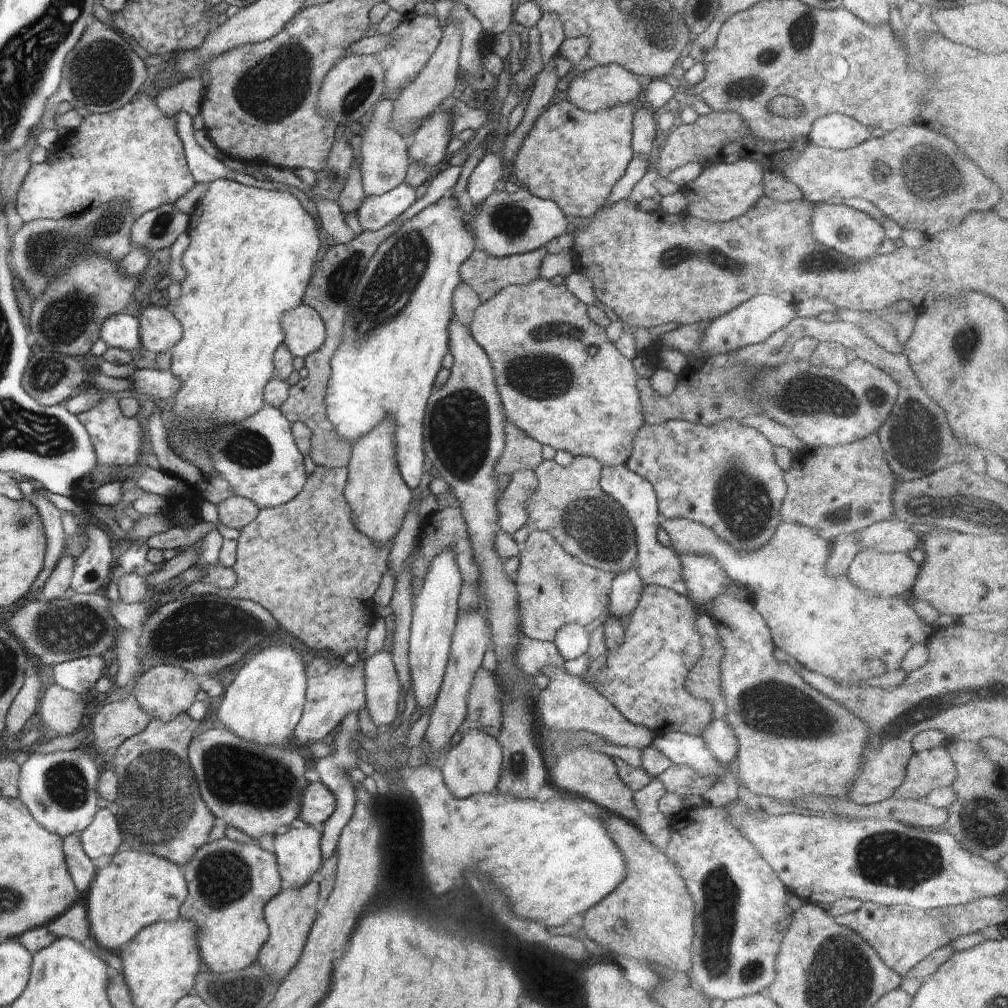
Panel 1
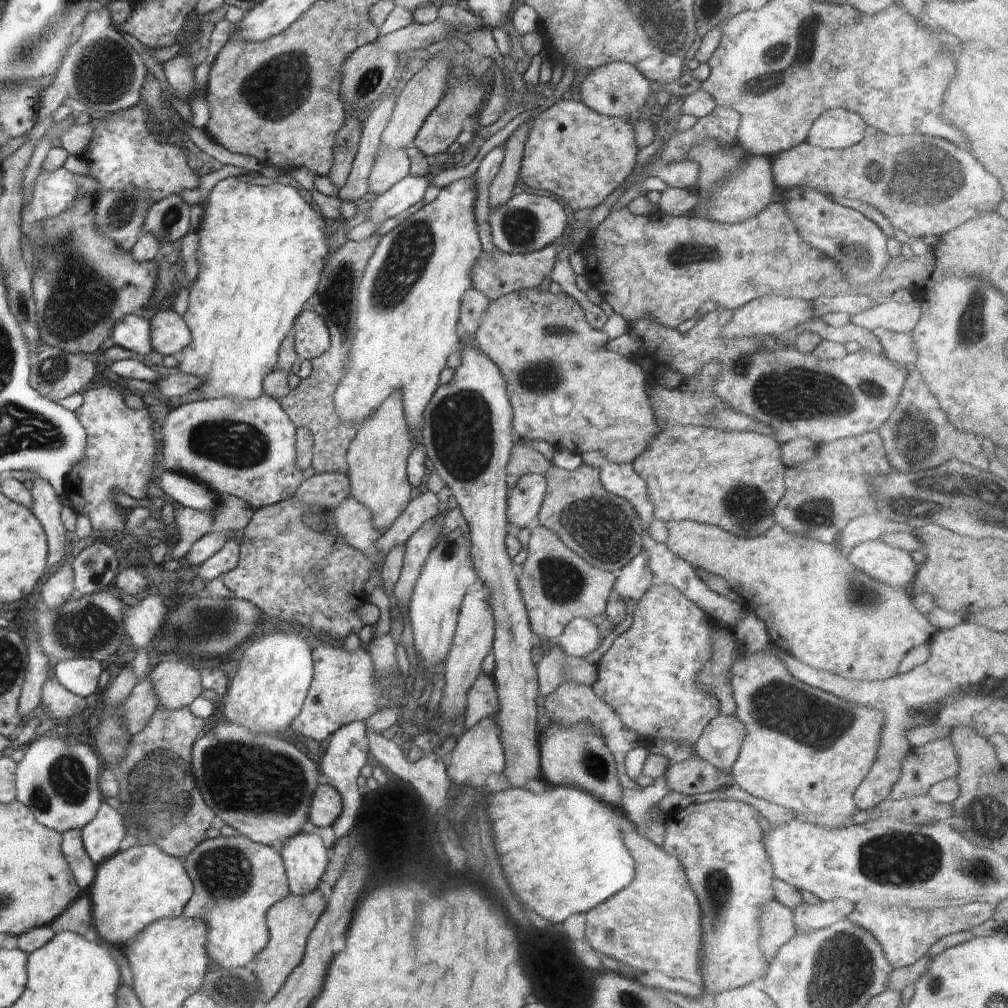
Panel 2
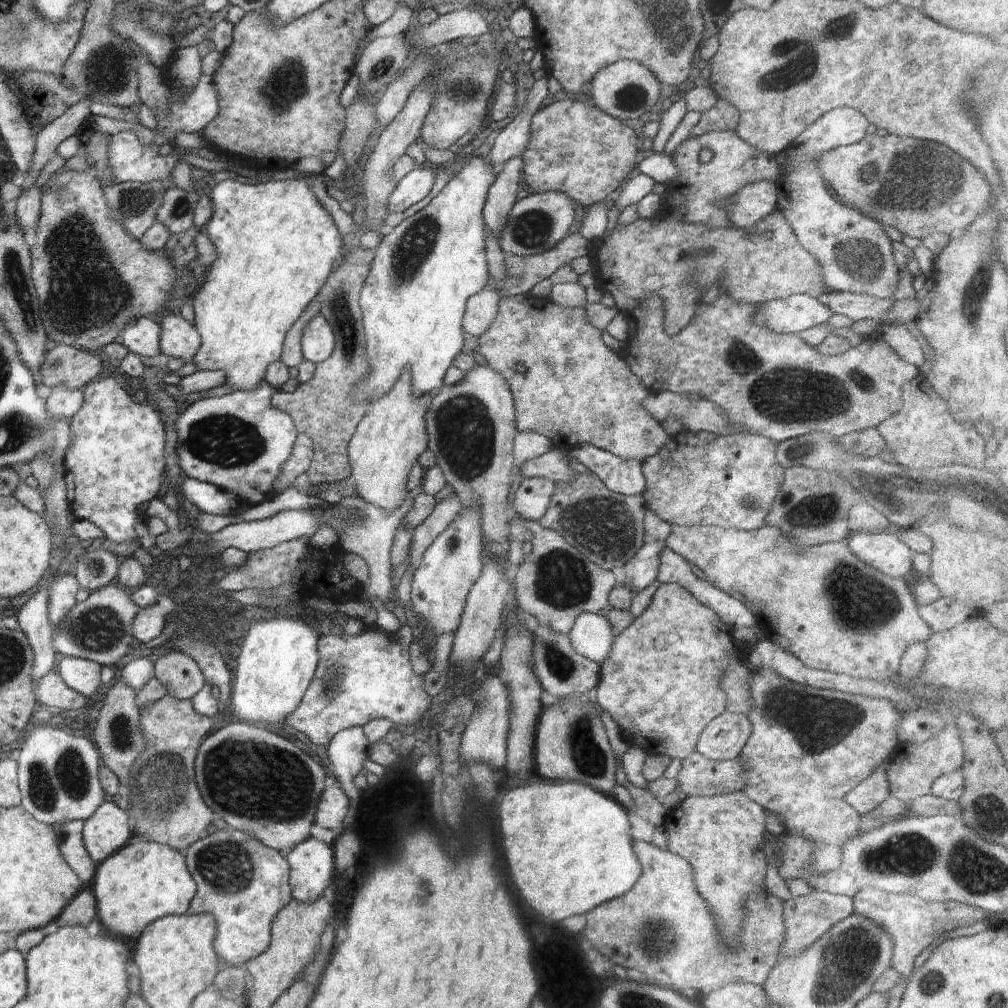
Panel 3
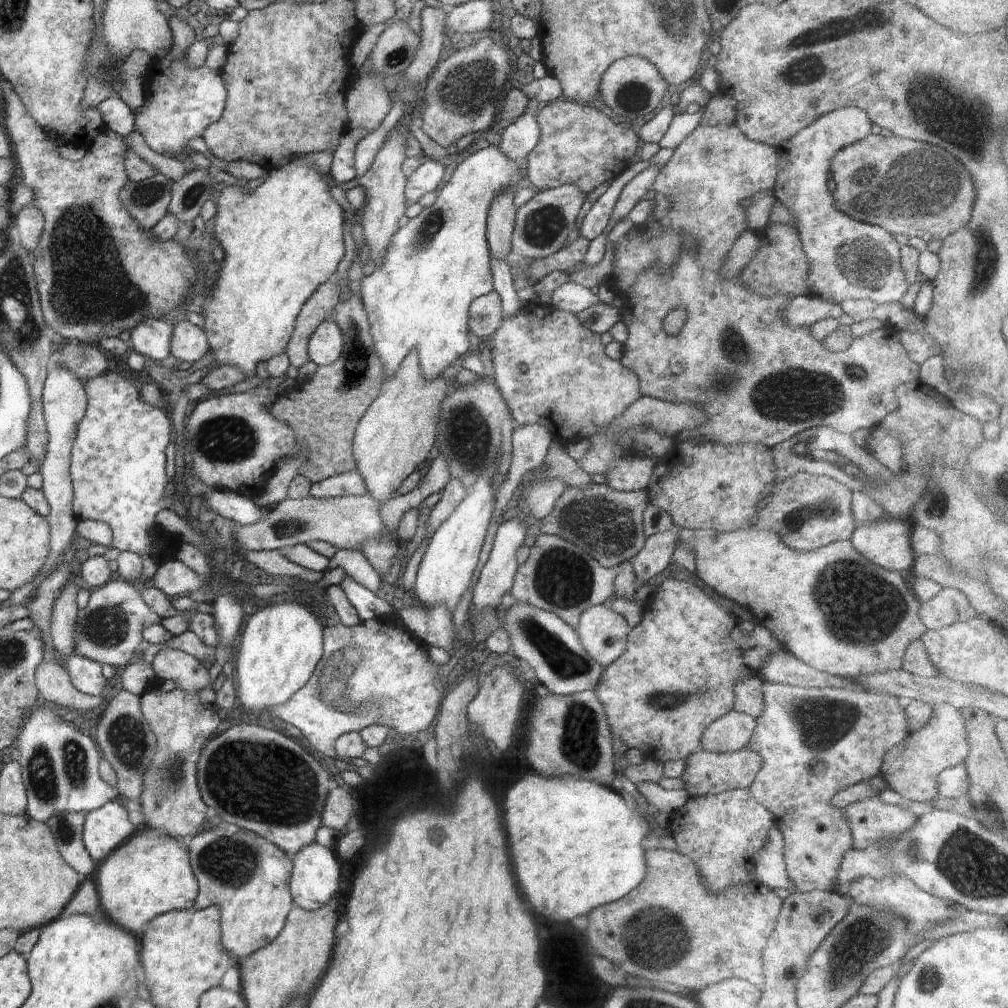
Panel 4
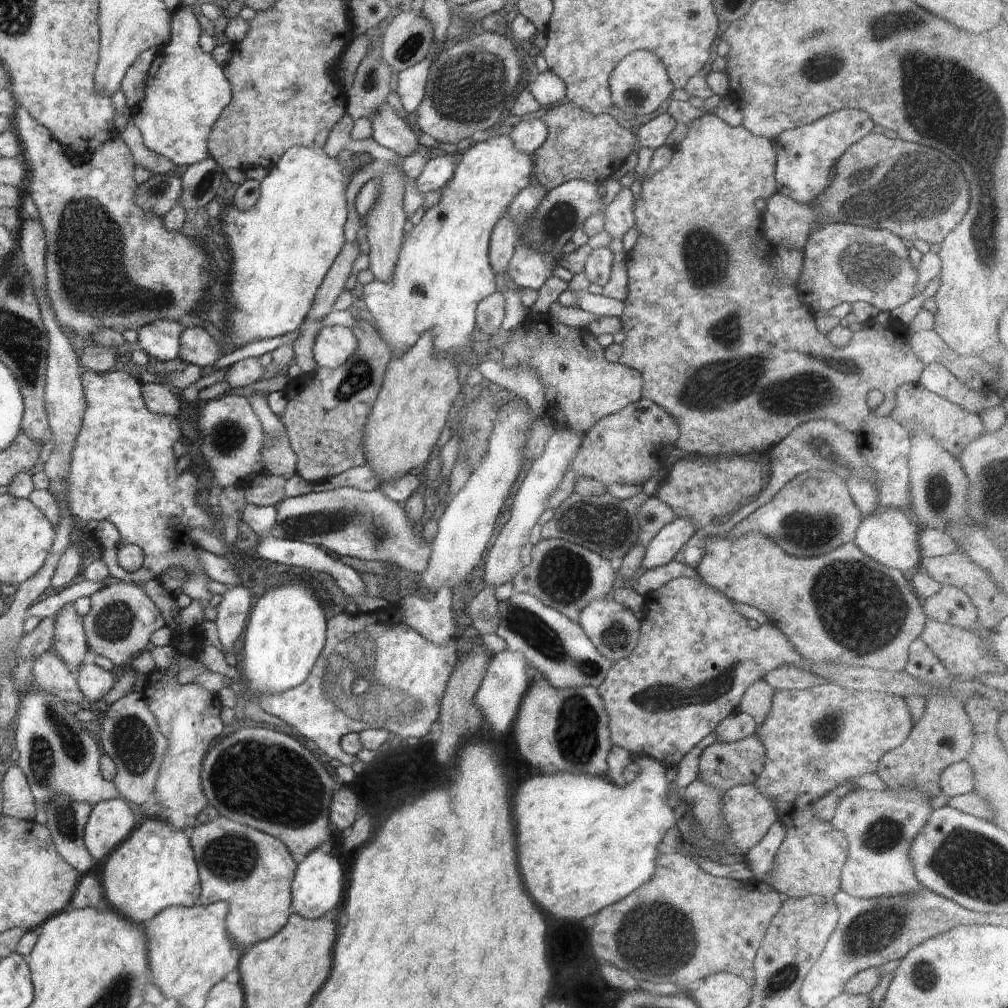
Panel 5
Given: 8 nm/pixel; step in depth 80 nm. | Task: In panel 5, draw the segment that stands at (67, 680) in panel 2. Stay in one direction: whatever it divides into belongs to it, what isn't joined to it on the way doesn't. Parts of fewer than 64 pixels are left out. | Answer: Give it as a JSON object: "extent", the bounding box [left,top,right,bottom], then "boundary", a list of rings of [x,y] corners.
{"extent":[75,656,115,704],"boundary":[[[91,656],[84,658],[75,674],[77,676],[77,685],[90,704],[99,703],[100,699],[115,684],[112,673],[102,670],[102,667],[94,663]]]}

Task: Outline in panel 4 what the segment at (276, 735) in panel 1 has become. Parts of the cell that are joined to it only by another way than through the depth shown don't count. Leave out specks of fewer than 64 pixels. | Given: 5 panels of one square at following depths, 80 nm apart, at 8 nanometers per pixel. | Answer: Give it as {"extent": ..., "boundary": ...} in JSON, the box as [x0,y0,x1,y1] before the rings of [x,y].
{"extent":[234,602,323,717],"boundary":[[[286,602],[262,610],[254,610],[243,629],[240,652],[234,666],[238,678],[236,695],[244,711],[262,717],[262,714],[268,714],[268,710],[272,707],[286,704],[291,696],[310,680],[323,653],[323,627],[306,608],[302,608],[296,602]]]}

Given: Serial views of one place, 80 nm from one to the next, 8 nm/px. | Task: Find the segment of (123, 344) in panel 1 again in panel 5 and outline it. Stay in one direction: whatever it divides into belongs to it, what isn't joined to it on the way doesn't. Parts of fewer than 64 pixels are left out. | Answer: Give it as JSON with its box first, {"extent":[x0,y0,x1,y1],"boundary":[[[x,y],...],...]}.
{"extent":[137,320,185,360],"boundary":[[[155,320],[137,330],[138,344],[148,356],[174,360],[179,356],[179,340],[185,328],[176,321]]]}

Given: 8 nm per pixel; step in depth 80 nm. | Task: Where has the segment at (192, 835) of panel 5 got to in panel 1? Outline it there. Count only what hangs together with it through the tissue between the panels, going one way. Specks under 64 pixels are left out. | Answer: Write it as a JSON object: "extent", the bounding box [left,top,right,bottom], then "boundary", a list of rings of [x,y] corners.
{"extent":[179,837,284,973],"boundary":[[[226,837],[205,844],[182,866],[188,896],[180,905],[179,916],[197,924],[197,945],[201,960],[211,973],[226,973],[249,967],[257,962],[259,950],[269,937],[263,910],[265,904],[284,886],[274,853],[263,850],[257,843],[239,844]]]}

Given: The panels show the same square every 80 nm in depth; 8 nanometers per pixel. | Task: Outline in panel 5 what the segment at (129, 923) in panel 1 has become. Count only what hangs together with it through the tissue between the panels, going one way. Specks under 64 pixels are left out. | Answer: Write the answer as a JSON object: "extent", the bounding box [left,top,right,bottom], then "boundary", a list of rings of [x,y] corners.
{"extent":[99,818,201,925],"boundary":[[[149,818],[104,862],[104,870],[99,875],[107,903],[136,925],[146,923],[166,907],[197,904],[201,884],[194,851],[185,830],[177,831],[167,822]]]}

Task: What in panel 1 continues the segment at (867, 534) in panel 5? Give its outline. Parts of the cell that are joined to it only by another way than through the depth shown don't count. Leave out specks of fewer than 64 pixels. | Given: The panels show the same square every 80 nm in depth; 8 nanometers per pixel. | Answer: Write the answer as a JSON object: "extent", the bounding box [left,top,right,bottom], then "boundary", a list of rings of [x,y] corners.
{"extent":[847,549,921,597],"boundary":[[[874,549],[857,552],[848,567],[847,576],[863,591],[884,595],[886,597],[905,597],[911,592],[921,566],[904,553],[883,553]]]}

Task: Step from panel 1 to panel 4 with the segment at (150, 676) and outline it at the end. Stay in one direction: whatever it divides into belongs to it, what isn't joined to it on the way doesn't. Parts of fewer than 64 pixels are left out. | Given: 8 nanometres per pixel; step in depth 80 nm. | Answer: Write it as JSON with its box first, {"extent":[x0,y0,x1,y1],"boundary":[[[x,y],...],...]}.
{"extent":[151,649,210,693],"boundary":[[[178,649],[161,650],[151,665],[158,680],[174,680],[177,688],[187,693],[198,692],[210,682],[209,669],[195,656]]]}

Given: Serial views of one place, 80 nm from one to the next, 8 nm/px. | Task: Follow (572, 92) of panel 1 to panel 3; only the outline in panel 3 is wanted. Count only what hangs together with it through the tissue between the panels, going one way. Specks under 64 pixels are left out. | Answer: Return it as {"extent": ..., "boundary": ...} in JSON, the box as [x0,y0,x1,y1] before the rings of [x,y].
{"extent":[590,59,660,120],"boundary":[[[620,59],[601,68],[590,82],[592,102],[612,118],[638,120],[656,104],[660,94],[660,81],[643,64],[632,59]]]}

